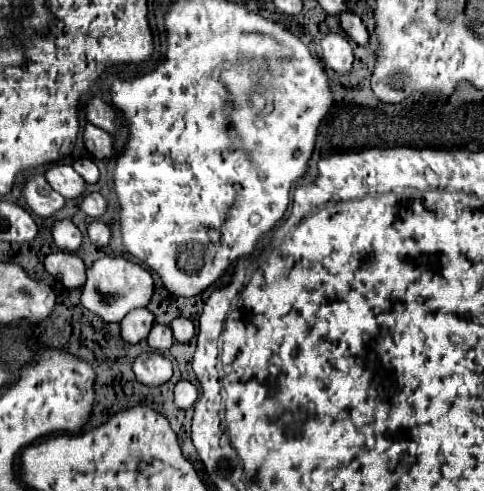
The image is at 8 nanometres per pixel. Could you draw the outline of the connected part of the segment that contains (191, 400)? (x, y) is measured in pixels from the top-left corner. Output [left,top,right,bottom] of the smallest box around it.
[175,380,199,410]

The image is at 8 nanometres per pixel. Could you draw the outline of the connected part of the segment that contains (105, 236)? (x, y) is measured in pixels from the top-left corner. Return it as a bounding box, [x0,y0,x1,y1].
[87,220,111,248]

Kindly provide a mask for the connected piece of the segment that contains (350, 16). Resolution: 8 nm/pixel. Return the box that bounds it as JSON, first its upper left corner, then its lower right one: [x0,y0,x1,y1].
[339,12,369,44]

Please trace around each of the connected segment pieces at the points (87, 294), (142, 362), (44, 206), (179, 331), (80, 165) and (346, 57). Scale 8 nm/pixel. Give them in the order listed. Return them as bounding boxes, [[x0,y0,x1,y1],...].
[[81,256,153,322],[133,352,173,386],[23,174,65,218],[171,318,195,342],[73,158,99,184],[321,32,353,72]]

